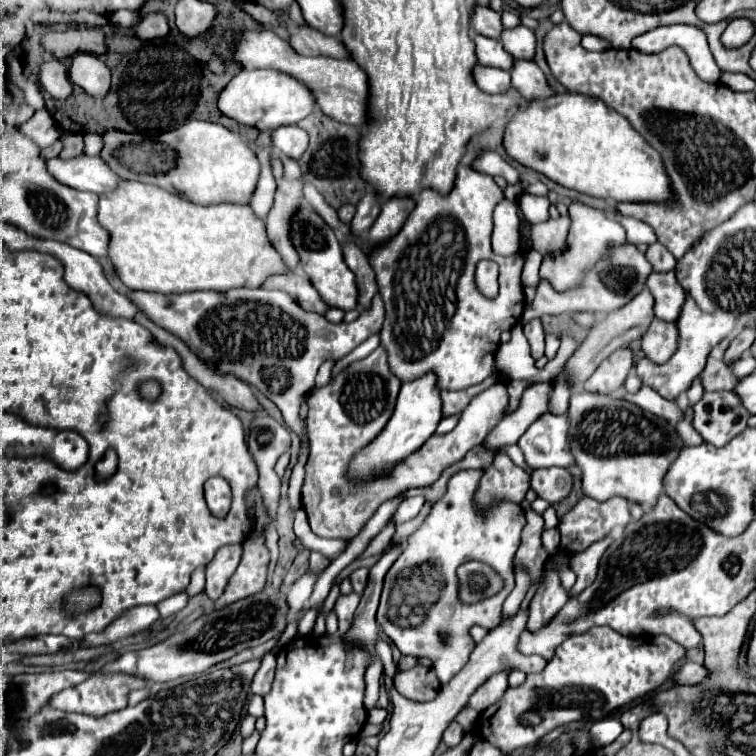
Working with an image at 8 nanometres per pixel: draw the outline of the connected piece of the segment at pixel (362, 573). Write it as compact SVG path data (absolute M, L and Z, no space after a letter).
M362 567L362 569L356 569L356 573L350 573L350 581L352 581L352 588L356 593L362 593L364 587L366 587L366 575L368 575L368 569Z

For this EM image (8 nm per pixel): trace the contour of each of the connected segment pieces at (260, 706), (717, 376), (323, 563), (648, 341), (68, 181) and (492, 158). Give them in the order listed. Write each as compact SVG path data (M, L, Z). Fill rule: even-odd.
M250 695L248 713L254 715L254 717L262 717L264 715L264 699L260 695Z
M708 357L706 369L700 373L700 381L704 391L730 391L738 379L732 375L732 369L726 367L724 361Z
M315 551L310 552L309 565L312 571L322 573L322 571L328 567L328 563L330 563L330 559L326 559L324 555L320 555L320 553Z
M654 319L640 339L640 349L646 359L654 363L666 363L676 347L676 325Z
M74 157L74 159L50 159L48 171L54 179L62 185L78 189L78 191L92 191L92 193L106 193L112 191L122 179L112 175L112 171L102 163L100 157Z
M490 149L484 151L484 153L476 159L474 169L480 169L480 171L484 171L484 173L488 173L488 175L502 175L510 185L520 185L520 183L522 183L520 173L518 173L510 163L506 163L498 153L494 153L494 151L490 151Z

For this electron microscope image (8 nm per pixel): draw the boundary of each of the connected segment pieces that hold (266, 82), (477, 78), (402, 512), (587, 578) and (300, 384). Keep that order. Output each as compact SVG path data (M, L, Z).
M242 69L220 93L218 99L218 109L242 123L256 127L260 133L272 131L282 125L296 125L300 119L304 119L314 107L314 99L308 87L302 83L294 81L290 75L284 75L280 71L270 71L270 69L256 69L256 71L246 71Z
M476 65L472 69L474 83L486 93L506 93L510 89L510 73L498 67Z
M420 495L403 500L393 516L394 522L400 524L415 518L425 502L425 497Z
M606 535L604 539L592 543L588 549L574 553L570 557L570 569L576 573L576 583L572 587L572 595L580 593L582 589L586 589L594 579L596 579L596 571L598 571L598 563L604 555L604 551L608 549L608 545L612 543L612 537Z
M230 289L230 291L224 291L224 293L218 293L218 291L190 291L190 293L180 293L180 295L128 291L126 297L152 323L156 323L158 327L170 331L172 335L178 335L190 347L190 351L194 351L210 367L254 385L260 393L264 393L268 399L272 399L280 407L286 425L290 425L297 435L302 433L302 421L298 417L300 399L314 387L314 377L318 373L318 367L328 359L340 359L340 357L348 355L364 339L378 333L380 327L382 327L382 319L384 319L380 295L374 297L374 303L372 303L370 311L364 311L352 323L338 323L338 325L326 321L318 313L310 313L310 311L300 309L294 303L294 299L290 295L286 295L284 291Z

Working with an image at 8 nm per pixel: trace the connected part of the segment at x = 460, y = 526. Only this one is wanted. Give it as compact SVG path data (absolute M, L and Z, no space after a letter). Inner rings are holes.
M466 469L458 471L448 479L448 489L446 495L434 503L430 515L426 521L420 525L416 533L408 537L408 545L402 551L402 555L396 559L396 563L390 567L390 571L384 577L384 591L378 607L378 625L382 631L394 641L394 645L400 649L402 655L414 655L414 657L426 657L432 661L432 667L438 675L440 685L444 687L464 665L470 655L470 651L476 647L474 641L468 635L468 629L472 625L482 625L482 627L496 627L500 623L500 609L508 593L514 589L514 571L512 571L512 559L520 543L520 531L526 523L524 511L520 505L504 501L498 507L494 507L490 513L478 515L472 509L472 495L474 489L482 477L482 469ZM468 561L480 561L496 569L496 573L502 577L504 587L488 599L480 599L478 603L462 603L458 597L458 575L456 569Z

